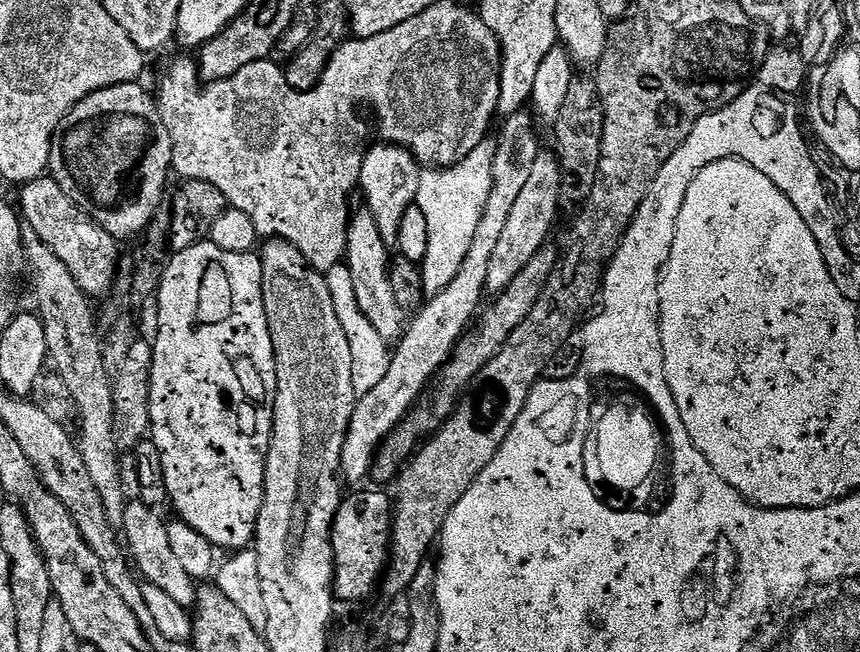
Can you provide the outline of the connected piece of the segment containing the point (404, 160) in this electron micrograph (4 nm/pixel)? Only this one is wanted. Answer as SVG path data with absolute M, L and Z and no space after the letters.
M391 142L379 143L373 143L364 155L360 188L367 200L366 208L374 215L384 242L387 246L392 246L398 241L402 218L406 210L415 203L421 188L422 168L409 149Z

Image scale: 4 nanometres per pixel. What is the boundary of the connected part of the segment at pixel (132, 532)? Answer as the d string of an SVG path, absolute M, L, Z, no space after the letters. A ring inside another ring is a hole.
M129 503L124 509L122 532L126 539L127 551L138 569L139 575L146 576L149 585L160 587L182 607L187 610L191 609L196 602L197 585L192 576L186 574L186 569L182 567L182 562L174 554L173 547L170 546L170 534L166 520L159 516L159 511L153 510L147 504L135 503Z

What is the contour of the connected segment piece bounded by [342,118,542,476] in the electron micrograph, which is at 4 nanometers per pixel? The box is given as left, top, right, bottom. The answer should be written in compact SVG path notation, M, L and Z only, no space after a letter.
M512 118L507 121L504 133L500 136L500 145L495 146L492 152L493 158L493 189L490 190L489 201L486 203L485 213L482 214L482 222L478 222L478 234L470 246L470 254L466 254L466 262L462 266L454 282L446 286L442 291L435 293L431 297L432 301L421 310L420 316L412 316L406 331L400 337L395 345L394 353L391 355L391 362L386 376L382 382L373 388L367 389L357 399L356 410L352 415L352 422L349 428L348 440L344 444L343 467L352 476L360 476L369 467L370 462L374 461L377 452L380 451L383 443L399 427L402 420L405 419L417 407L416 399L424 392L424 387L428 384L428 379L434 377L441 371L445 364L452 359L452 354L456 345L462 337L469 331L468 323L477 319L486 297L486 274L490 274L490 258L494 258L494 246L498 246L498 237L506 227L506 218L510 218L510 210L514 210L514 201L518 199L518 194L522 194L526 182L530 179L530 173L534 171L534 162L538 154L542 151L540 140L528 128L520 128L519 119Z

